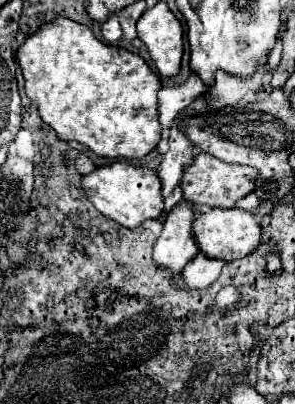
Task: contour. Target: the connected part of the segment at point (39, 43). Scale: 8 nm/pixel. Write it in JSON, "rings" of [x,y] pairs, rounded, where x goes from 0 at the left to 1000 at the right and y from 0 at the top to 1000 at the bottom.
{"rings":[[[193,42],[173,57],[146,57],[85,97],[58,121],[58,156],[85,191],[92,240],[125,260],[139,295],[186,319],[200,344],[268,349],[322,384],[369,394],[485,389],[532,364],[546,344],[546,314],[532,300],[532,225],[546,220],[546,200],[471,136],[322,97],[295,62]]]}

